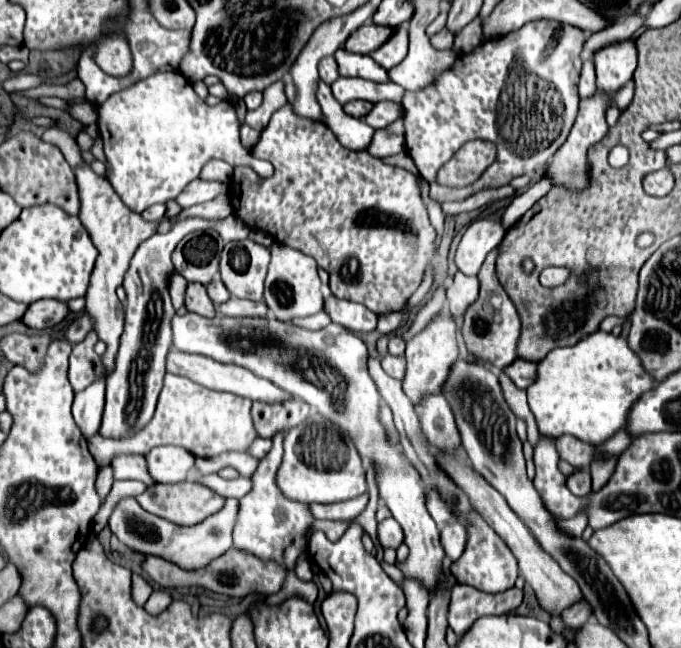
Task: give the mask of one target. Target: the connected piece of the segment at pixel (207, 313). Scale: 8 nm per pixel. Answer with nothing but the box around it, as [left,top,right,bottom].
[185,283,215,317]

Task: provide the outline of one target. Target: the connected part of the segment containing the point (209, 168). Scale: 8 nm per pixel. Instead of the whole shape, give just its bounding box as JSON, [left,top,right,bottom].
[201,161,233,183]

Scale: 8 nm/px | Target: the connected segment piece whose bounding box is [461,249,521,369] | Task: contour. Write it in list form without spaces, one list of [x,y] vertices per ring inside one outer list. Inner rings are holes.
[[[497,249],[493,253],[489,253],[489,257],[485,259],[485,263],[477,275],[481,281],[481,291],[479,291],[477,301],[465,311],[465,323],[463,323],[461,331],[463,331],[463,339],[465,339],[469,353],[491,363],[497,369],[505,369],[507,365],[511,365],[517,359],[521,317],[519,317],[513,301],[509,299],[509,295],[505,293],[505,289],[501,287],[501,283],[497,279],[495,257],[497,257]]]

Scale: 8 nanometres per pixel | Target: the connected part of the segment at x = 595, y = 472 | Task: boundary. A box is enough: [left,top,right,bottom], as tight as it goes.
[591,457,617,493]

